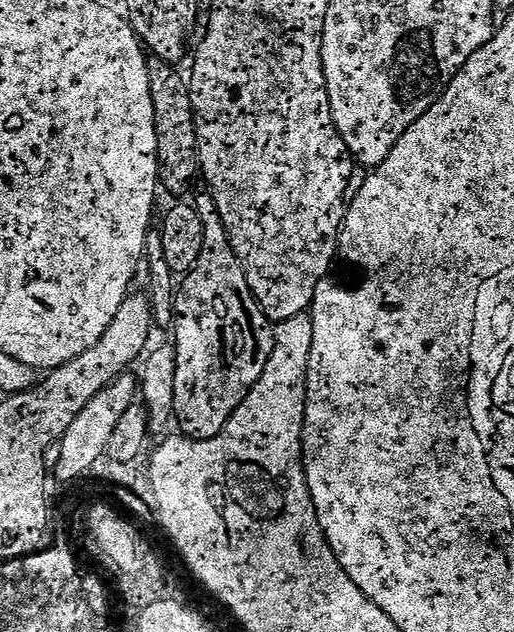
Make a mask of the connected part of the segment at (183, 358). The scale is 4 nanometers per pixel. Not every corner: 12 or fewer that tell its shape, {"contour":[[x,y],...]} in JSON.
{"contour":[[229,234],[178,300],[174,413],[214,438],[274,331]]}

